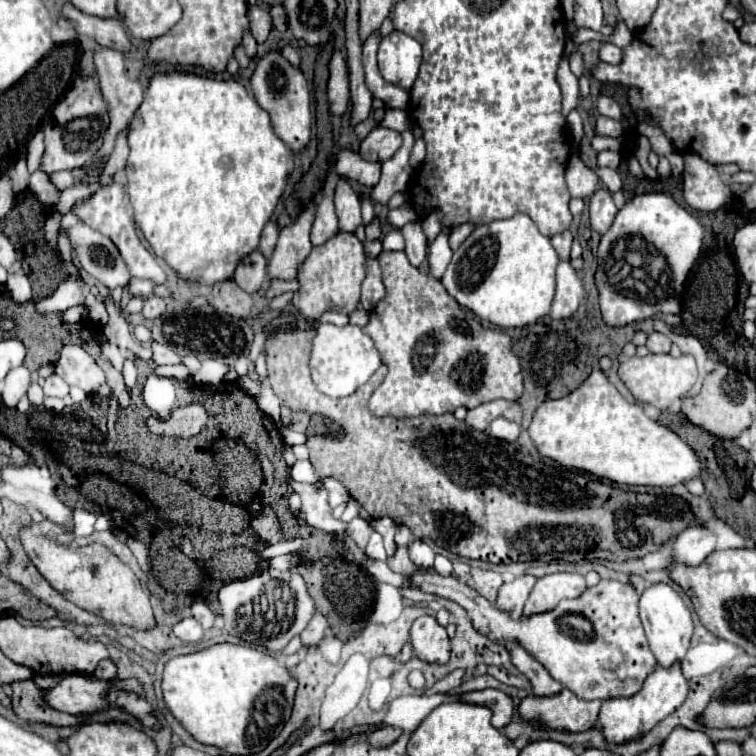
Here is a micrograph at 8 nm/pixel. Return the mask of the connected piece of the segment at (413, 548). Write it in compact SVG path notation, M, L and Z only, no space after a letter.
M414 540L410 544L410 560L418 566L418 568L432 568L434 564L434 550L424 542L424 540Z

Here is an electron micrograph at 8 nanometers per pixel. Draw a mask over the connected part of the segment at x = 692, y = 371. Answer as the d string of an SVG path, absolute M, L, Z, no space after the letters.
M648 354L644 358L632 356L628 360L622 360L622 364L618 368L618 376L636 400L648 402L648 404L656 406L658 410L666 410L678 398L684 398L688 394L688 390L696 382L698 370L696 370L694 356L690 356L690 354L682 354L678 358L674 358L670 354Z

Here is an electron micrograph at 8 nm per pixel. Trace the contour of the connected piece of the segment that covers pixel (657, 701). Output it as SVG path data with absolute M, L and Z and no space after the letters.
M674 662L668 668L656 666L654 672L650 672L648 678L644 680L644 686L640 688L640 692L636 692L634 696L604 700L600 718L598 718L598 726L602 726L602 732L608 742L622 744L626 740L632 740L632 738L652 730L652 726L656 726L660 720L664 720L668 714L672 714L676 708L680 708L684 704L684 700L688 698L688 690L690 690L690 682L684 678L680 662Z

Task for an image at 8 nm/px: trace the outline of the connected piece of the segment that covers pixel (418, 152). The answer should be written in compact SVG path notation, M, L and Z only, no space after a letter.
M420 138L420 140L416 140L416 144L414 144L414 148L412 148L412 154L410 154L410 164L416 168L416 166L420 166L422 164L422 160L424 160L424 154L426 154L426 144L424 144L424 140Z

